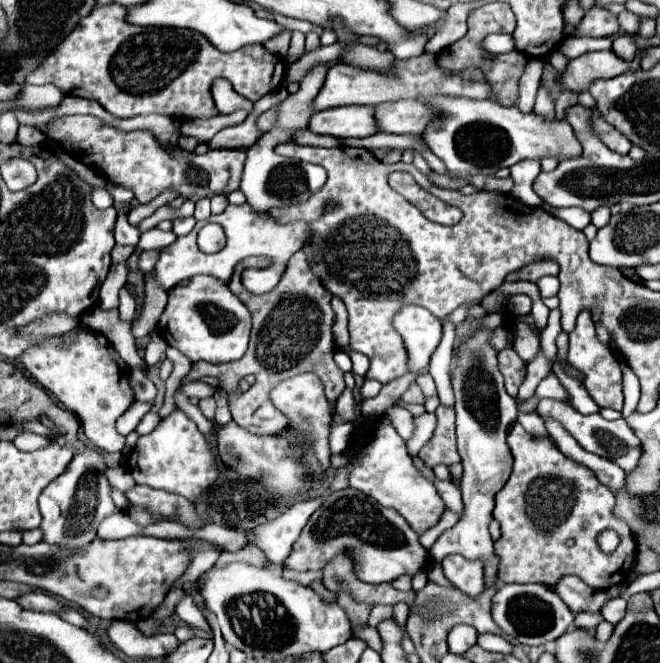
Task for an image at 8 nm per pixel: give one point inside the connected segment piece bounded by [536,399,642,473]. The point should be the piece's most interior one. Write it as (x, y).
(614, 440)

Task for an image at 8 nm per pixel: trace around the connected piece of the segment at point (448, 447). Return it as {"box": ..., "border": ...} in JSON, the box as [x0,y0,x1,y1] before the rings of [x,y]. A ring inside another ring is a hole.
{"box":[420,405,460,467],"border":[[[440,405],[436,409],[438,425],[432,435],[432,439],[422,447],[420,457],[428,467],[434,467],[438,463],[452,465],[460,461],[458,449],[456,449],[456,425],[454,425],[454,407]]]}

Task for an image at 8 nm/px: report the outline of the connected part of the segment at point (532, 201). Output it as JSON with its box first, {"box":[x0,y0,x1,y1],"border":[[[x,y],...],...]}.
{"box":[510,161,540,205],"border":[[[522,161],[516,163],[512,169],[512,179],[514,179],[514,191],[510,191],[510,195],[526,205],[540,205],[540,197],[534,193],[532,183],[540,173],[540,163],[538,161]]]}

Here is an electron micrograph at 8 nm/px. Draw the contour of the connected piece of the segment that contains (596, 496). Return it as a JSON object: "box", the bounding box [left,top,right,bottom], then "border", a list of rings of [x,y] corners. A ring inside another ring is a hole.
{"box":[492,423,636,589],"border":[[[514,423],[514,425],[512,425],[512,429],[510,429],[510,433],[508,433],[508,447],[510,447],[512,457],[514,457],[514,471],[512,471],[510,479],[506,481],[506,485],[496,493],[496,505],[494,505],[494,511],[492,511],[494,519],[500,523],[500,529],[502,529],[502,537],[500,537],[500,539],[496,541],[496,545],[494,545],[494,547],[496,547],[496,555],[498,555],[498,559],[500,559],[500,579],[502,579],[504,583],[544,583],[544,585],[556,585],[562,577],[566,577],[566,575],[576,575],[576,577],[580,577],[586,585],[590,585],[590,587],[594,587],[594,589],[608,589],[608,587],[612,587],[612,585],[622,585],[622,583],[626,583],[626,581],[628,581],[628,575],[630,575],[630,571],[632,571],[632,565],[634,565],[634,557],[636,557],[636,541],[634,541],[634,535],[632,535],[630,527],[628,527],[624,521],[620,521],[618,517],[614,517],[614,513],[612,513],[612,509],[614,509],[614,493],[612,493],[606,485],[602,485],[602,483],[596,479],[594,471],[590,471],[588,467],[582,467],[580,463],[574,463],[572,459],[568,459],[566,455],[562,455],[562,453],[558,451],[558,447],[556,447],[550,439],[532,437],[530,433],[524,431],[524,427],[522,427],[520,423]],[[604,529],[614,529],[614,531],[618,531],[618,535],[620,535],[620,539],[622,539],[622,541],[620,541],[620,547],[618,547],[612,555],[602,553],[602,549],[600,549],[598,543],[596,543],[596,535],[598,535],[600,531],[604,531]],[[568,539],[574,539],[574,545],[572,545],[572,547],[566,545]]]}

